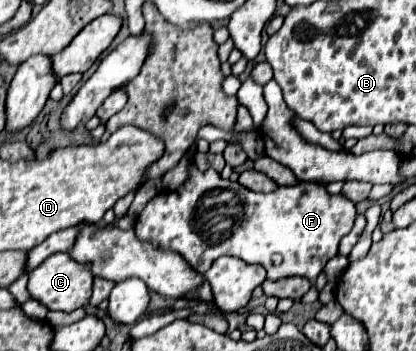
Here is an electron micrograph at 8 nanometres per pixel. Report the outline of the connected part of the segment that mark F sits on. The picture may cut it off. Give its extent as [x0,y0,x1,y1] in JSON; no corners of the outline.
[135,158,357,282]

